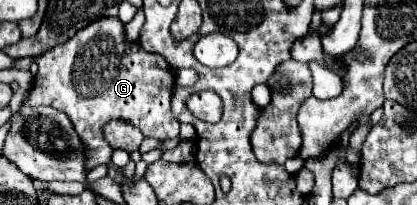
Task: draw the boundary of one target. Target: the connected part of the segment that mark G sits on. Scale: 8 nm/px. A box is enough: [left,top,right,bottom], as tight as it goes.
[25,17,179,171]

